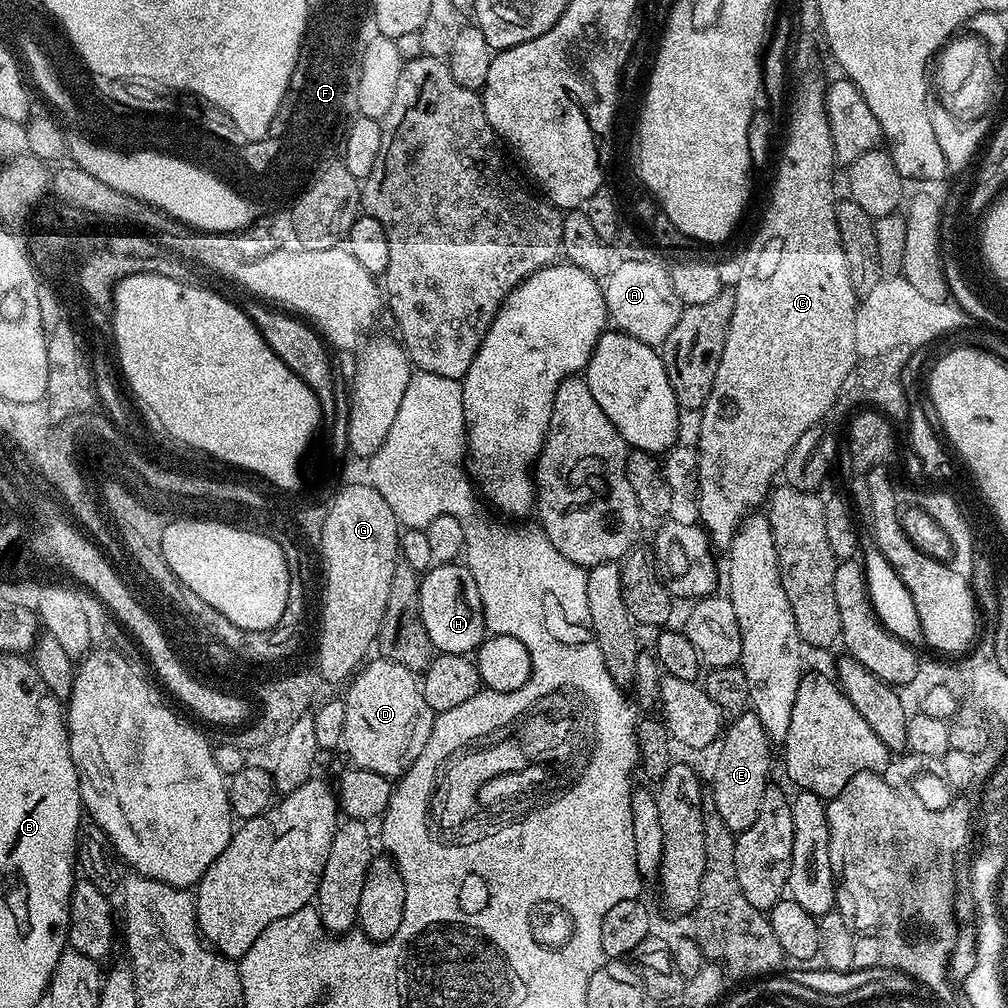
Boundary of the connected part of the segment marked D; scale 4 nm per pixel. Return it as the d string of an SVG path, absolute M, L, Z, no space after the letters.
M372 658L351 677L347 688L348 693L343 693L342 696L345 704L342 748L348 751L348 756L352 759L349 761L357 768L374 770L374 774L382 774L389 778L403 776L410 770L410 766L414 766L418 754L422 754L422 746L430 742L430 734L434 730L437 718L437 713L433 712L430 706L426 706L426 698L420 689L417 673L393 660Z

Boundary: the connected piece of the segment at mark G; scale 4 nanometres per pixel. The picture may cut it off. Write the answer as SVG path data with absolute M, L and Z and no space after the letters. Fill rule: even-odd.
M348 482L344 486L346 490L336 500L336 504L333 504L327 528L324 528L324 548L328 548L328 612L325 613L325 640L318 649L317 666L321 670L321 678L325 685L343 685L369 659L368 651L371 648L373 651L377 643L382 618L386 614L390 578L394 578L394 570L401 559L402 528L394 510L390 510L386 498L382 498L382 494L378 494L378 490L368 482Z

